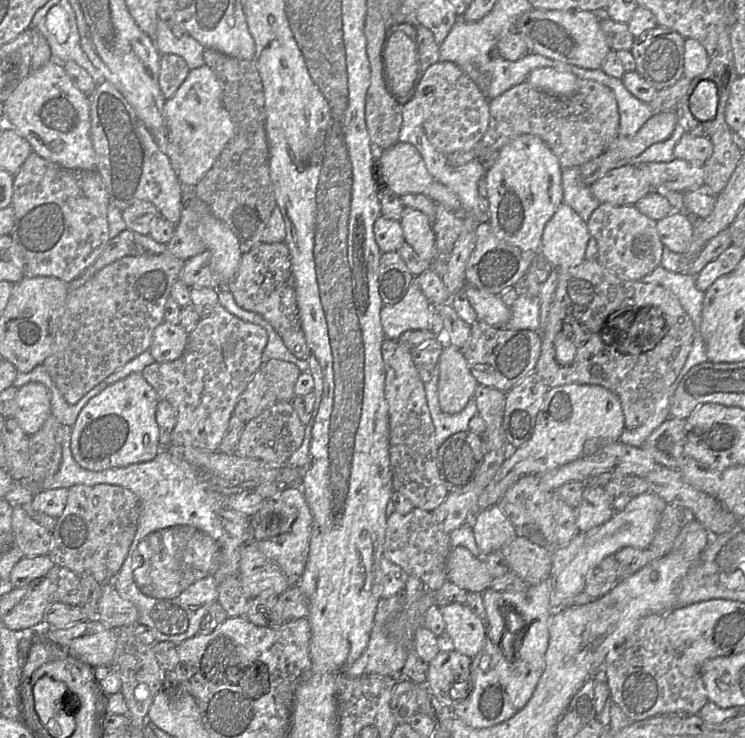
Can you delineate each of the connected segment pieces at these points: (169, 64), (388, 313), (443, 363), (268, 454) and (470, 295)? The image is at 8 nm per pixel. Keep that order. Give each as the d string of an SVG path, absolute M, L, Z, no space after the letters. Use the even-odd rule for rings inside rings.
M161 54L159 64L159 88L165 100L168 100L184 82L190 69L183 58L174 54Z
M416 277L405 296L394 305L383 305L380 318L386 338L398 340L409 330L429 329L434 307L423 294Z
M446 342L437 368L440 408L446 414L457 414L473 398L479 384L471 374L461 350Z
M276 401L259 416L245 424L236 454L265 461L272 465L286 465L286 460L301 446L306 425L300 421L292 402Z
M468 284L464 286L463 292L475 310L479 321L483 321L496 328L504 328L504 326L510 320L511 309L503 302L501 295L488 293Z

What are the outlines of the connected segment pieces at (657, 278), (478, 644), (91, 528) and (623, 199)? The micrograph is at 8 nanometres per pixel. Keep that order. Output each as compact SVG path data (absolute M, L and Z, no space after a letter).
M659 265L640 281L659 284L669 289L677 297L695 328L699 331L705 292L696 287L695 278L696 276L690 274L671 272Z
M449 602L439 608L445 622L445 632L452 639L454 650L472 659L484 645L484 621L465 603Z
M77 484L68 488L62 514L53 530L53 545L48 556L55 565L77 575L89 573L100 584L111 578L107 570L107 555L127 530L136 533L140 517L140 501L130 490L116 485Z
M628 164L608 171L590 185L592 194L601 203L618 206L635 205L654 190L643 179L637 166Z

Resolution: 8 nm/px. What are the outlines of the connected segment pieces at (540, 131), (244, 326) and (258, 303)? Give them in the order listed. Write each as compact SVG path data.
M590 79L577 80L577 88L569 97L560 97L522 82L489 100L490 118L482 139L467 151L447 156L447 164L454 167L477 159L486 148L501 150L518 136L539 136L556 155L562 169L580 167L601 155L619 136L619 112L615 95L609 87Z
M219 302L188 334L184 352L179 358L170 362L155 361L142 370L143 378L153 387L158 398L168 401L176 410L177 421L171 433L171 446L218 450L238 399L262 366L262 352L267 338L267 331L262 326L241 320Z
M261 242L242 254L236 273L226 289L241 308L255 312L269 322L295 357L301 360L310 357L312 353L300 322L290 253L285 242Z

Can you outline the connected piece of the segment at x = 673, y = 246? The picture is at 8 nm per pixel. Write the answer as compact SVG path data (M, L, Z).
M673 211L667 217L656 222L661 242L670 251L686 254L692 242L693 221L681 211Z

